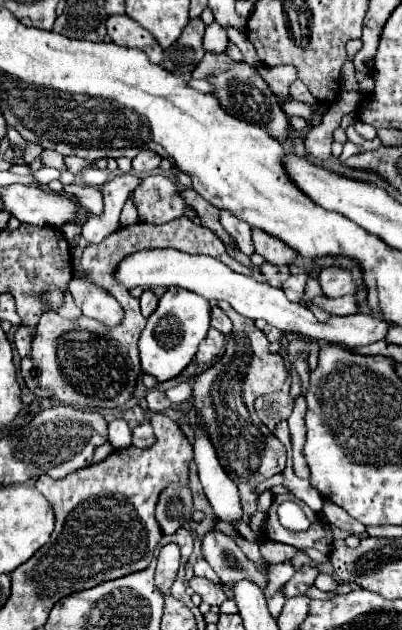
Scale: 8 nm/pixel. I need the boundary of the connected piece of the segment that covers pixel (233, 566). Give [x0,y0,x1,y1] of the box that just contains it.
[202,524,268,588]

